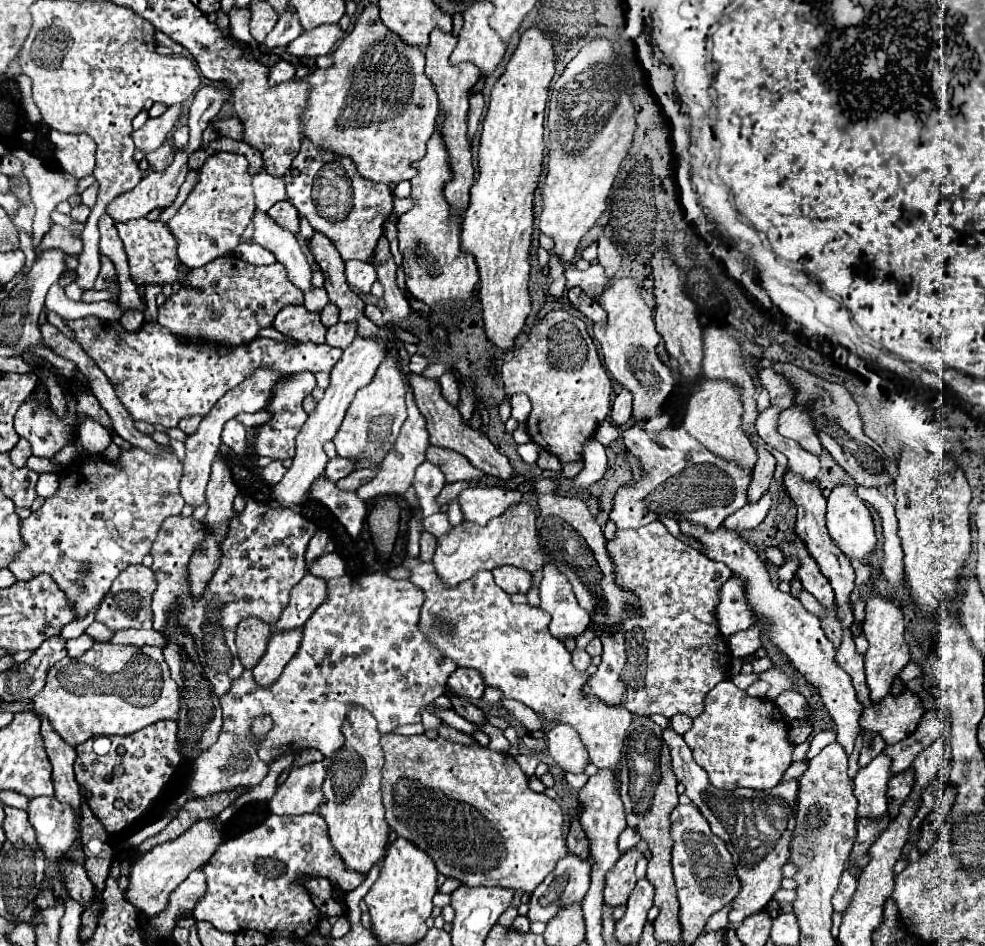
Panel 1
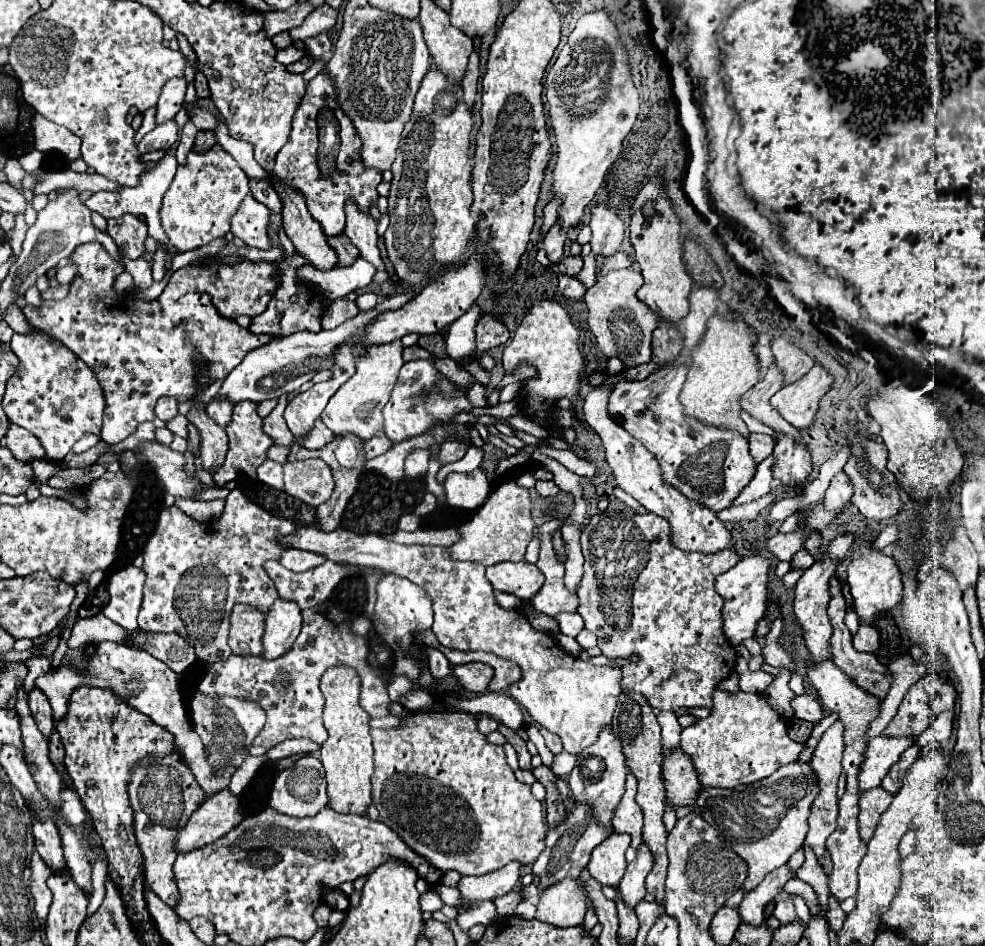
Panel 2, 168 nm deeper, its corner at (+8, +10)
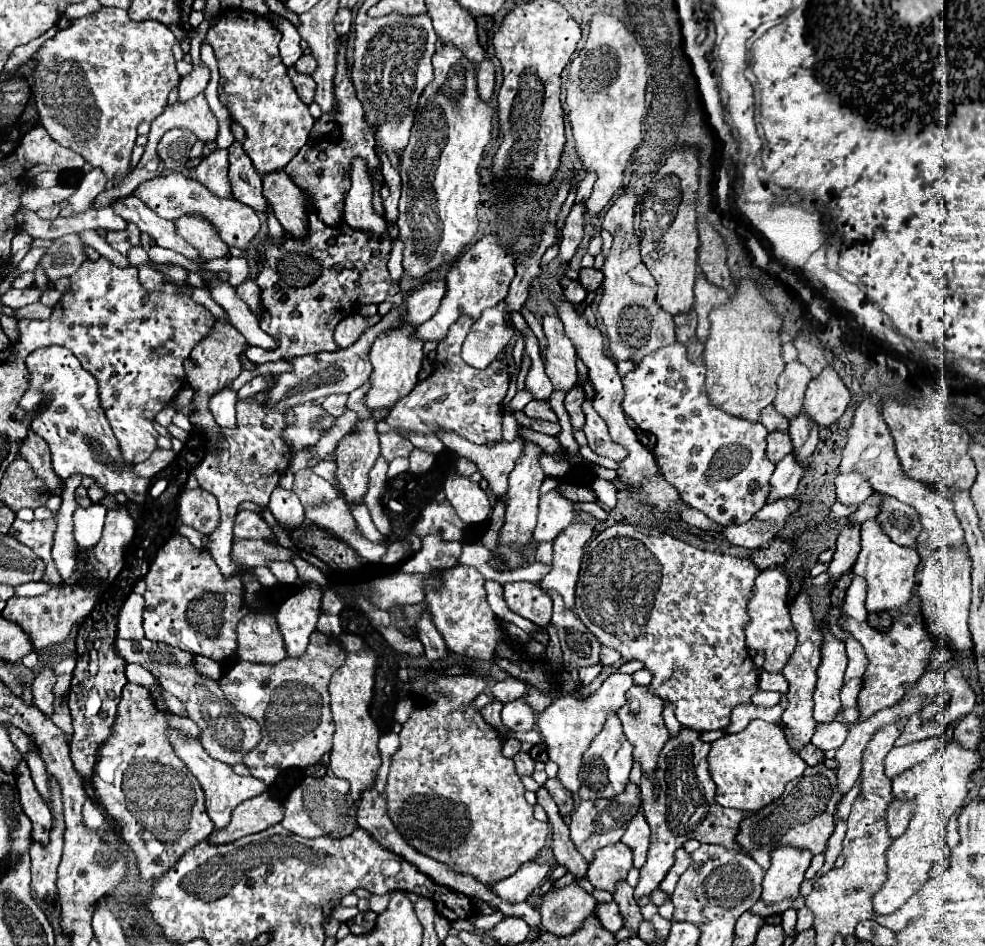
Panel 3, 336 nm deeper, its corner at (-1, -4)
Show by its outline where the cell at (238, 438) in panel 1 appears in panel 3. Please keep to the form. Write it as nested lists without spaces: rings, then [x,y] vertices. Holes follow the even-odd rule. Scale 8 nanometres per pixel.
[[[227,385],[209,399],[209,411],[213,413],[219,427],[235,427],[235,403],[237,393]]]

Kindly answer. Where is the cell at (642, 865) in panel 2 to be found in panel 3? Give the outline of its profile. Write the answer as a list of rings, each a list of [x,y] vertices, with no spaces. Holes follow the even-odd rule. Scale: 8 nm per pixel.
[[[683,727],[679,735],[669,737],[669,741],[659,751],[657,769],[641,777],[641,803],[645,821],[651,827],[651,847],[645,865],[641,867],[641,879],[635,887],[635,899],[653,893],[659,883],[665,879],[667,871],[675,863],[675,851],[681,849],[689,839],[699,839],[699,843],[723,845],[725,849],[739,849],[737,833],[741,821],[751,817],[747,811],[725,809],[715,803],[715,783],[709,775],[707,755],[711,751],[711,743],[701,741],[701,733],[689,727]],[[655,787],[659,787],[659,795],[655,795]]]

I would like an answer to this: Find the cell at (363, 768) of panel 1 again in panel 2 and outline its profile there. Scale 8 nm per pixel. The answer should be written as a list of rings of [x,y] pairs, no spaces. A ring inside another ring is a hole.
[[[332,667],[320,679],[320,689],[326,697],[324,727],[328,729],[328,741],[322,745],[320,761],[326,771],[328,783],[328,807],[336,813],[366,815],[372,803],[370,777],[374,772],[373,745],[370,737],[370,715],[360,709],[360,677],[350,667]]]

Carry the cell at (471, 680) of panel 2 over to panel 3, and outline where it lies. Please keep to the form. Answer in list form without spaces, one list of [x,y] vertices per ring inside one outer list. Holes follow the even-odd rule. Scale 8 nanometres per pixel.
[[[507,677],[499,683],[493,685],[491,689],[493,697],[499,699],[501,703],[509,703],[509,701],[515,701],[515,699],[521,699],[527,695],[527,685],[519,679],[513,679],[513,677]]]

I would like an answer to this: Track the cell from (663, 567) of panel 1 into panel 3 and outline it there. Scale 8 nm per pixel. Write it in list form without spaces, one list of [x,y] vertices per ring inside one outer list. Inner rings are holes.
[[[613,525],[607,527],[603,533],[595,535],[585,549],[585,555],[581,559],[581,571],[579,571],[579,581],[575,587],[575,611],[579,619],[591,629],[591,633],[601,641],[601,645],[617,649],[623,659],[633,661],[639,659],[645,663],[645,669],[653,673],[651,681],[651,691],[659,695],[665,701],[671,701],[675,705],[675,717],[683,727],[691,727],[695,731],[717,731],[717,729],[727,729],[731,723],[731,711],[737,705],[749,705],[751,697],[759,691],[759,679],[757,679],[757,667],[745,647],[745,627],[747,627],[747,605],[755,593],[755,577],[757,577],[757,567],[749,559],[739,559],[731,555],[721,555],[721,553],[709,553],[701,551],[697,547],[691,547],[667,533],[661,533],[657,529],[649,527],[639,527],[639,525]]]

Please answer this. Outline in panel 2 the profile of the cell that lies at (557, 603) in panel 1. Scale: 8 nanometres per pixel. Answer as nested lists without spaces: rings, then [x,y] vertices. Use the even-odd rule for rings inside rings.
[[[552,519],[540,527],[540,559],[536,567],[544,573],[546,581],[540,587],[540,591],[532,597],[534,607],[548,617],[556,617],[562,611],[576,613],[578,609],[578,597],[564,587],[564,563],[556,559],[550,541],[550,535],[558,529],[558,525],[560,521]]]

